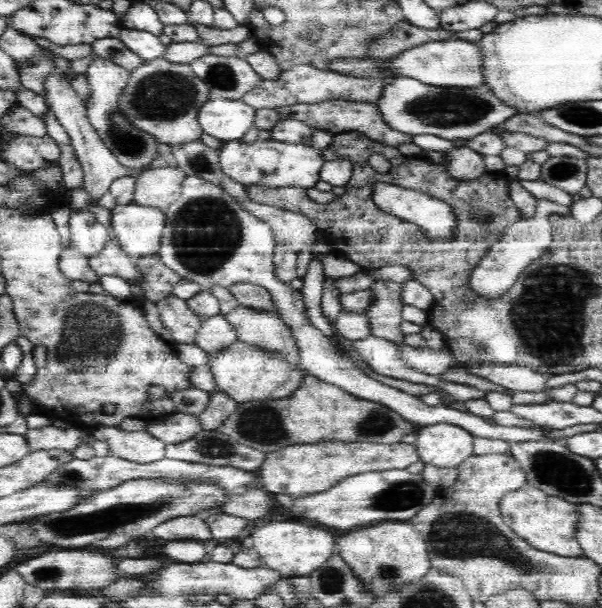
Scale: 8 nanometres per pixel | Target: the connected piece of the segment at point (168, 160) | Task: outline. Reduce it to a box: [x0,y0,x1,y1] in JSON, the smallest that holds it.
[44,66,177,199]

